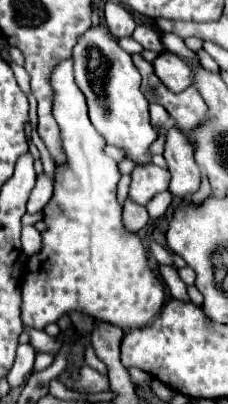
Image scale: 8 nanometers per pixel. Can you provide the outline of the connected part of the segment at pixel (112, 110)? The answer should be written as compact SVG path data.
M100 23L100 25L90 25L88 31L78 37L72 59L74 59L76 83L80 91L86 95L90 121L96 127L96 131L108 141L108 145L126 149L128 159L134 159L136 163L142 165L150 163L148 147L158 135L150 125L148 101L140 91L140 73L134 67L130 55Z

